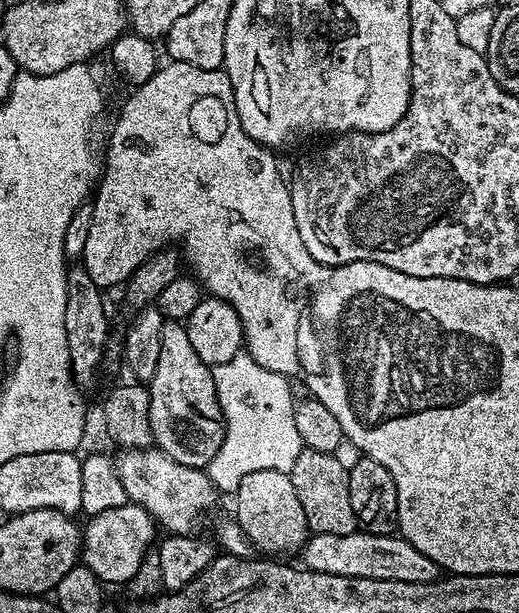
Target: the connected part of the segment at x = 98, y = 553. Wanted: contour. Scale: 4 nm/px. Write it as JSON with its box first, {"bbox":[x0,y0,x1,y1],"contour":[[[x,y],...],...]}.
{"bbox":[83,503,155,586],"contour":[[[132,503],[123,507],[115,507],[115,511],[103,511],[103,515],[88,518],[83,525],[83,564],[103,583],[109,581],[113,585],[124,586],[139,571],[139,563],[143,563],[146,553],[150,552],[153,541],[155,522],[151,514]]]}

